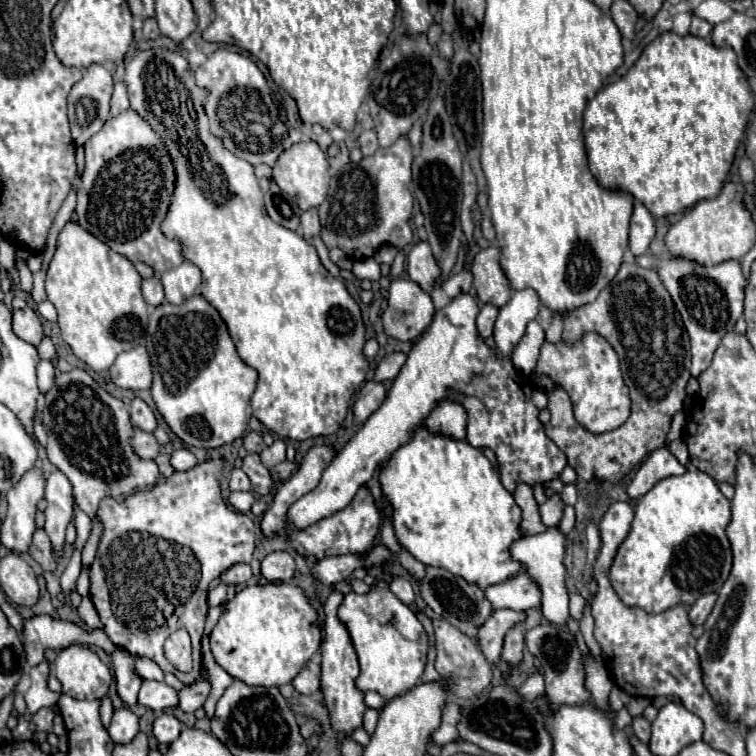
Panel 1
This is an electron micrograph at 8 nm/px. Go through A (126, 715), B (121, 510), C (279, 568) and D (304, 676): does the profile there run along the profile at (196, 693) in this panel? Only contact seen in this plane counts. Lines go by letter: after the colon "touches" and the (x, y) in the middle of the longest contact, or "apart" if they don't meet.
A: apart
B: touches (194, 681)
C: apart
D: apart

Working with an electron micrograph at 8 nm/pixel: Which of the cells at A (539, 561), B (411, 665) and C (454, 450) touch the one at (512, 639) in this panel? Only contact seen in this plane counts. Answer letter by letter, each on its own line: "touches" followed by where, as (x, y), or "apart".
A: apart
B: apart
C: apart

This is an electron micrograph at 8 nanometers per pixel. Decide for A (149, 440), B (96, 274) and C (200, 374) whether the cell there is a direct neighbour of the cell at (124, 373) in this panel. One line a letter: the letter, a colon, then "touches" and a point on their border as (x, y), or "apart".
A: apart
B: touches (123, 352)
C: touches (150, 364)

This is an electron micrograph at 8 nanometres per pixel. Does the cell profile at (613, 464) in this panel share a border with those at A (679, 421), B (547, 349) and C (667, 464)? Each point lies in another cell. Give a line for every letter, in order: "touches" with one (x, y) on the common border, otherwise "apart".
A: touches (670, 426)
B: touches (622, 378)
C: touches (646, 457)

